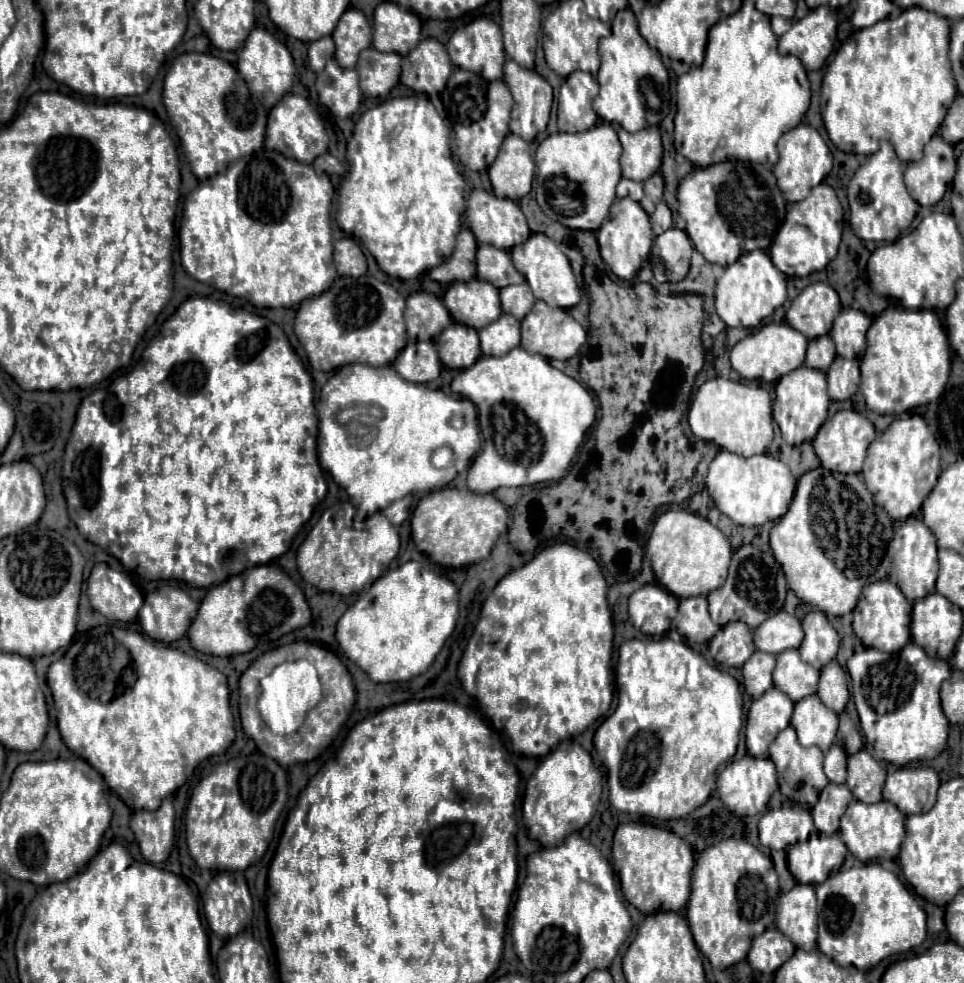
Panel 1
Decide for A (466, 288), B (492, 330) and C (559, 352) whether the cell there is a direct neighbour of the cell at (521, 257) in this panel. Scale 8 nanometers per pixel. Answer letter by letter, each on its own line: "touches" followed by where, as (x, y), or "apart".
A: apart
B: apart
C: touches (545, 302)

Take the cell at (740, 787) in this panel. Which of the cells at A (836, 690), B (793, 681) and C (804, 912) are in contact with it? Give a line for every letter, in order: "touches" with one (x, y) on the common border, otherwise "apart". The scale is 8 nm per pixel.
A: apart
B: apart
C: apart

